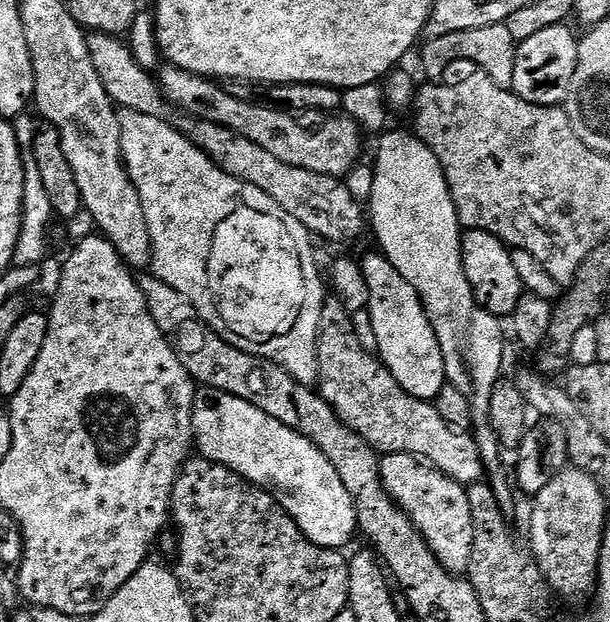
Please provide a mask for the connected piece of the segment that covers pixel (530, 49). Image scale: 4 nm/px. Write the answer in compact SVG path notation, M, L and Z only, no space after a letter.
M565 23L546 27L543 31L534 33L529 39L518 44L512 92L516 93L519 99L536 105L560 106L564 102L565 96L568 95L571 87L571 75L575 75L579 44L578 34L573 34L568 27L569 25Z

